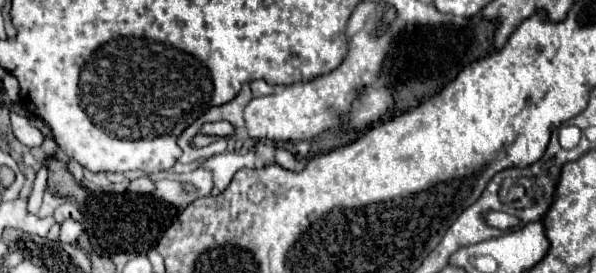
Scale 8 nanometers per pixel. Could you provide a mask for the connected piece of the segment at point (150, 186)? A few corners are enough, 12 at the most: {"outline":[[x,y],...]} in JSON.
{"outline":[[140,177],[128,185],[132,193],[148,195],[154,191],[150,177]]}

